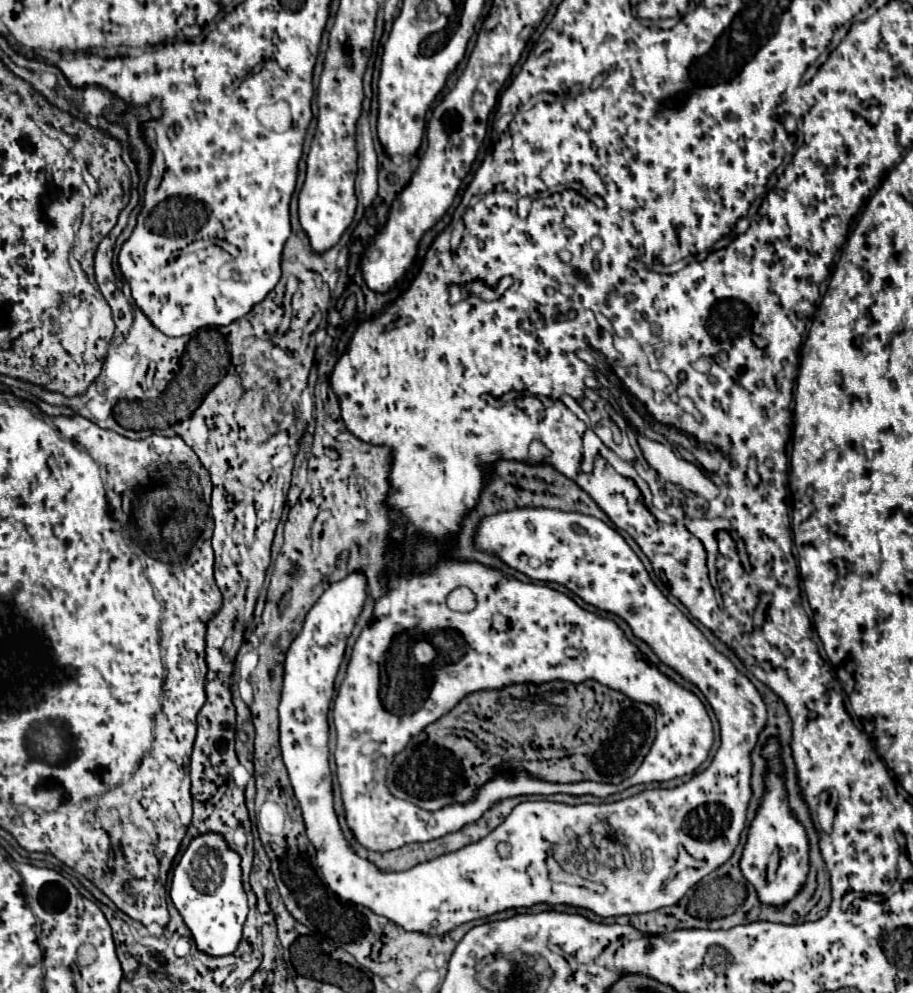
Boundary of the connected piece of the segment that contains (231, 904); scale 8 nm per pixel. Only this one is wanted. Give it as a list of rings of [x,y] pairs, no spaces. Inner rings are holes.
[[[209,831],[191,839],[173,869],[169,895],[203,953],[221,957],[237,949],[247,919],[247,895],[241,883],[241,857],[227,845],[223,835]]]

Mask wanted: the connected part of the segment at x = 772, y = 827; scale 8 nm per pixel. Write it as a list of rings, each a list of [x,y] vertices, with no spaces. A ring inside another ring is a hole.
[[[771,739],[763,747],[763,755],[769,761],[769,773],[767,773],[767,789],[761,801],[761,807],[751,823],[747,845],[741,857],[741,871],[747,877],[747,881],[757,891],[758,898],[764,905],[780,907],[785,905],[789,899],[797,895],[797,891],[803,887],[803,881],[807,877],[809,869],[809,857],[807,857],[807,837],[801,823],[793,817],[785,803],[785,789],[783,789],[783,767],[779,761],[779,745],[775,739]],[[779,849],[779,871],[773,881],[767,879],[767,861],[771,851]],[[771,889],[771,890],[770,890]],[[779,893],[779,894],[776,894]]]

